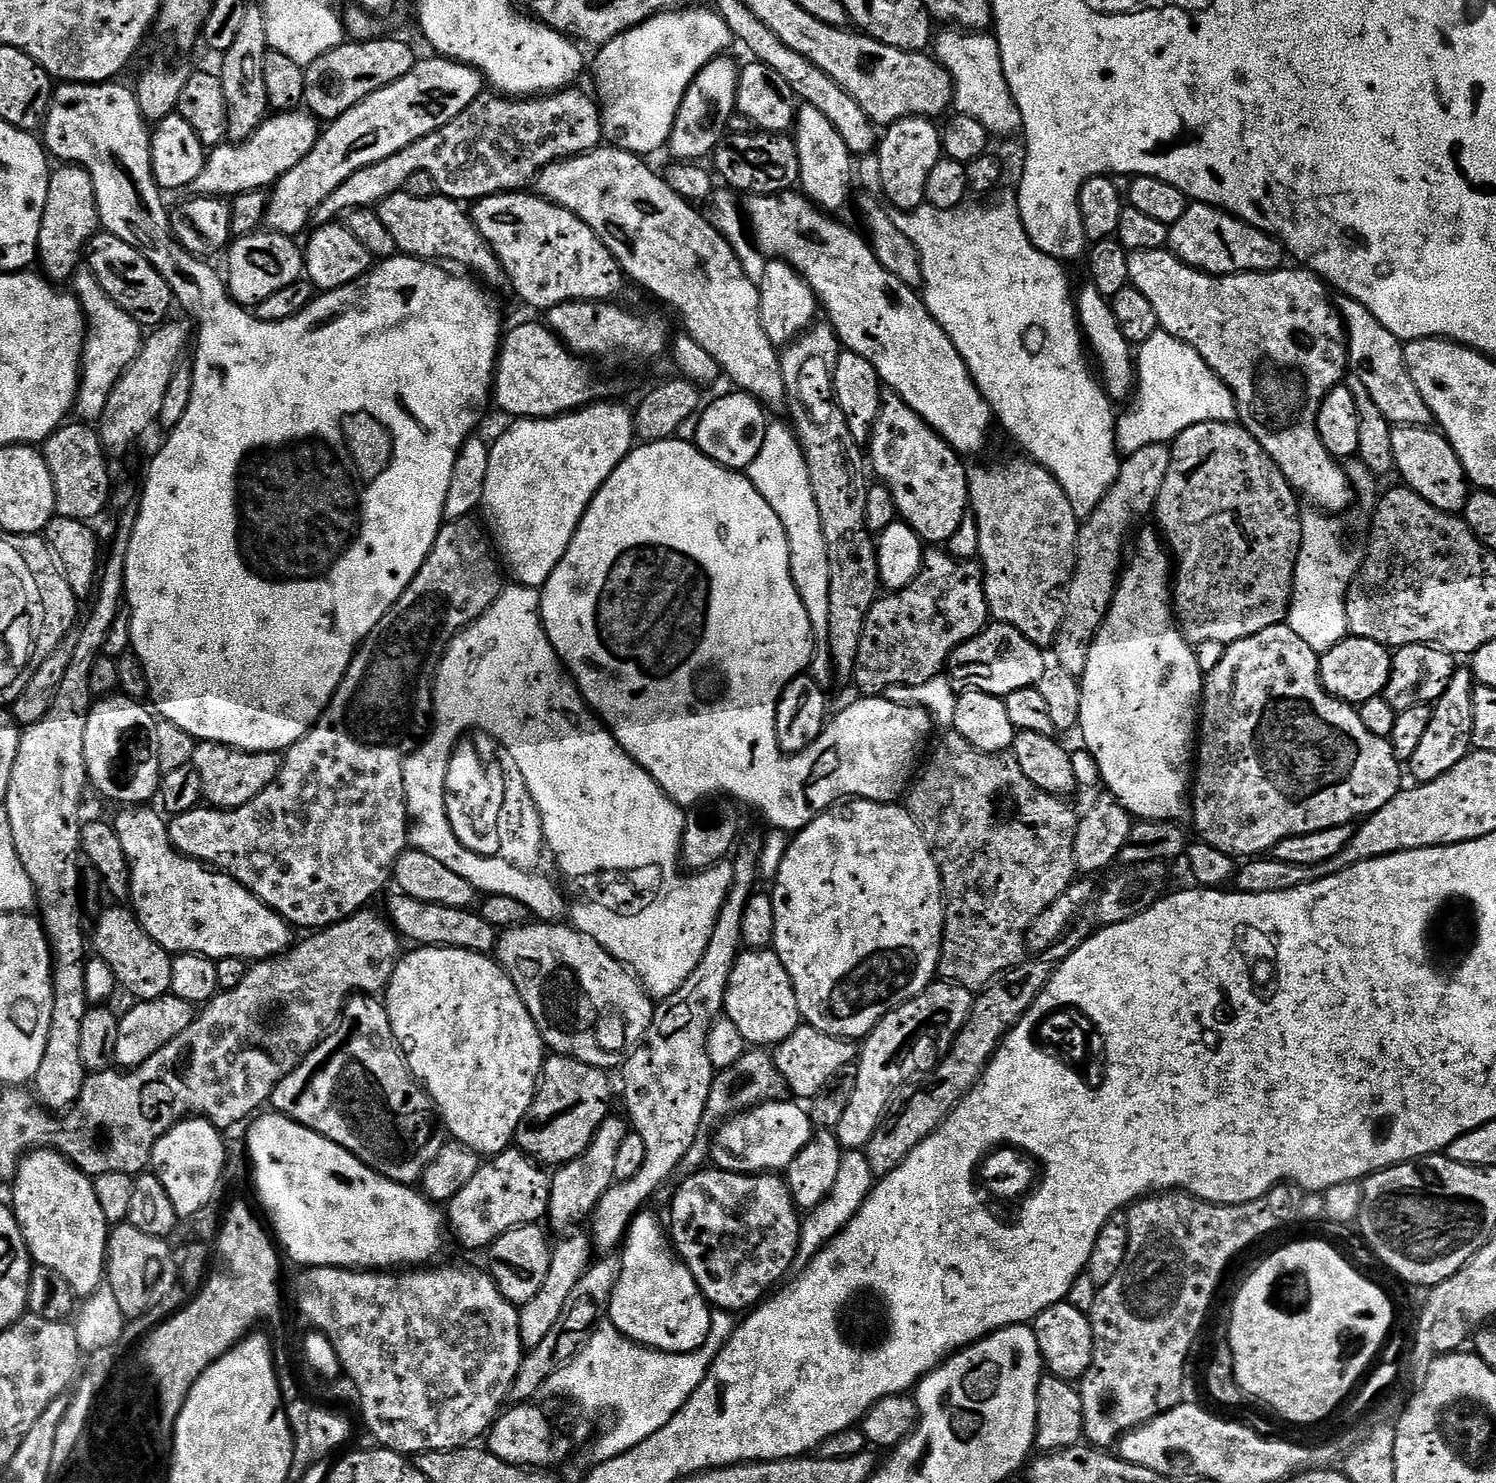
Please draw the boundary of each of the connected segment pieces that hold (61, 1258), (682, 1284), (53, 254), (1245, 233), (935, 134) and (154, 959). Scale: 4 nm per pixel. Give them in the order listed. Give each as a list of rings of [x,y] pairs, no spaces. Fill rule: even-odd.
[[[38,1148],[20,1161],[20,1169],[11,1181],[12,1201],[10,1207],[23,1230],[24,1241],[33,1261],[43,1268],[57,1270],[69,1282],[78,1298],[93,1295],[104,1282],[107,1267],[107,1246],[110,1225],[102,1206],[98,1206],[98,1194],[94,1194],[93,1177],[85,1176],[82,1169],[71,1164],[67,1158],[51,1148]]]
[[[641,1210],[628,1227],[628,1235],[624,1237],[622,1251],[619,1253],[620,1276],[612,1288],[612,1297],[608,1300],[606,1316],[609,1316],[611,1327],[616,1328],[635,1344],[643,1344],[645,1348],[651,1348],[657,1352],[679,1354],[681,1352],[693,1352],[698,1350],[706,1342],[706,1338],[712,1329],[712,1313],[696,1280],[690,1274],[690,1270],[684,1265],[684,1261],[676,1255],[666,1228],[659,1224],[648,1210]]]
[[[68,162],[60,166],[57,172],[55,169],[48,178],[46,210],[42,214],[36,250],[39,267],[44,267],[43,275],[53,282],[71,281],[75,277],[88,241],[101,231],[94,182],[86,178],[87,172],[88,169]]]
[[[1189,203],[1186,214],[1170,225],[1167,247],[1184,264],[1211,276],[1236,276],[1240,272],[1274,272],[1285,263],[1286,249],[1279,239],[1261,228],[1251,228],[1245,220],[1231,216],[1211,204]]]
[[[908,116],[897,124],[887,125],[885,134],[878,144],[880,152],[880,184],[888,195],[887,203],[893,209],[911,210],[925,203],[926,182],[930,170],[942,159],[942,132],[935,128],[931,119],[922,116]]]
[[[112,906],[96,920],[96,929],[91,929],[90,944],[96,947],[95,955],[105,960],[110,970],[116,976],[116,983],[121,989],[125,988],[130,995],[136,996],[137,1001],[157,1000],[169,995],[172,990],[172,961],[173,953],[167,952],[140,925],[135,911],[124,906]]]

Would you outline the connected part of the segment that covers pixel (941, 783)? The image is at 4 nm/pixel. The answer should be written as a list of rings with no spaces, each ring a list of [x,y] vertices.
[[[955,730],[945,731],[943,735],[924,773],[922,768],[907,789],[906,808],[920,825],[944,883],[946,903],[939,975],[949,984],[961,984],[969,990],[983,990],[996,977],[1024,961],[1030,952],[1028,931],[1032,929],[1038,914],[1051,906],[1077,879],[1078,812],[1067,804],[1067,799],[1034,786],[1034,782],[1022,774],[1022,766],[1018,766],[1015,756],[978,750]]]

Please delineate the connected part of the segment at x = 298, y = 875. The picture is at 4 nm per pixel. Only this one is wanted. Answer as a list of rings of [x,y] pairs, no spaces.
[[[463,516],[457,520],[441,523],[440,532],[436,536],[436,541],[426,558],[426,562],[422,562],[418,574],[398,598],[396,605],[384,615],[380,625],[357,648],[356,656],[350,662],[338,690],[332,696],[332,701],[328,703],[328,707],[324,709],[323,714],[313,724],[311,730],[293,748],[287,749],[283,753],[278,778],[274,778],[274,782],[270,782],[270,786],[266,786],[266,790],[262,790],[262,794],[258,794],[253,800],[246,802],[246,806],[227,810],[201,806],[181,816],[171,817],[168,824],[168,837],[173,846],[183,856],[188,856],[191,860],[198,860],[201,864],[211,866],[213,869],[223,872],[224,875],[232,877],[243,888],[254,893],[265,906],[274,909],[283,920],[288,921],[289,925],[295,926],[297,929],[299,929],[298,927],[308,928],[307,930],[329,928],[330,925],[337,924],[339,920],[345,920],[346,917],[367,909],[371,905],[368,903],[387,884],[390,884],[394,876],[393,865],[409,847],[410,821],[408,818],[408,803],[406,802],[406,786],[404,785],[404,764],[408,761],[408,757],[420,747],[425,737],[429,735],[430,721],[434,716],[436,673],[439,672],[440,664],[444,660],[452,641],[464,629],[469,628],[498,599],[500,593],[506,587],[506,581],[500,577],[500,572],[502,573],[501,561],[494,555],[493,545],[490,543],[481,521],[477,520],[472,516]]]

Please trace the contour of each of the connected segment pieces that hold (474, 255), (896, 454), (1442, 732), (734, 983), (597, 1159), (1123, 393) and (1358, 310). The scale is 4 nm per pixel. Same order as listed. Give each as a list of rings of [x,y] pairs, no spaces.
[[[406,190],[395,192],[389,200],[378,205],[386,230],[394,234],[396,247],[403,255],[416,256],[419,260],[429,262],[447,262],[449,265],[465,264],[469,268],[467,271],[477,272],[472,274],[481,281],[489,280],[492,284],[503,281],[505,274],[496,252],[486,242],[486,238],[482,238],[471,215],[460,208],[463,207],[457,201],[446,196],[437,194],[430,198],[414,198]]]
[[[888,394],[880,401],[880,413],[872,427],[872,468],[877,472],[879,483],[894,494],[899,519],[910,525],[920,539],[932,546],[947,545],[947,540],[964,524],[964,512],[969,511],[968,468],[961,453],[955,452],[946,440],[934,431],[914,409],[900,396]]]
[[[1459,667],[1452,676],[1450,686],[1433,705],[1430,725],[1425,735],[1418,742],[1418,749],[1408,761],[1411,774],[1417,783],[1428,783],[1448,773],[1465,759],[1472,750],[1473,734],[1473,694],[1476,689],[1475,680],[1467,667]]]
[[[744,950],[736,960],[724,999],[723,1015],[738,1026],[745,1045],[775,1046],[782,1043],[800,1027],[802,1017],[798,998],[786,966],[772,950]]]
[[[616,1114],[609,1115],[583,1154],[569,1164],[559,1165],[551,1173],[552,1193],[548,1203],[547,1223],[552,1223],[556,1228],[564,1228],[560,1230],[568,1230],[576,1226],[571,1224],[576,1224],[582,1219],[585,1221],[591,1215],[602,1194],[606,1194],[606,1190],[610,1190],[613,1184],[617,1183],[614,1165],[618,1158],[618,1146],[622,1138],[628,1136],[629,1131],[630,1124],[627,1119],[619,1120]]]
[[[1088,282],[1085,283],[1085,288],[1078,292],[1074,303],[1076,319],[1083,339],[1090,349],[1091,355],[1093,352],[1097,362],[1100,363],[1101,373],[1099,372],[1099,375],[1102,377],[1104,391],[1116,402],[1126,399],[1131,392],[1133,395],[1134,385],[1138,380],[1134,363],[1134,348],[1122,334],[1122,330],[1118,326],[1118,318],[1114,318],[1109,297],[1102,295],[1095,285]]]
[[[1341,295],[1338,300],[1340,319],[1344,322],[1348,338],[1348,362],[1354,369],[1354,375],[1362,380],[1367,393],[1389,423],[1393,426],[1414,426],[1427,428],[1433,423],[1430,406],[1426,406],[1426,398],[1418,394],[1418,386],[1414,386],[1414,378],[1410,378],[1408,367],[1404,361],[1404,344],[1362,302]]]

